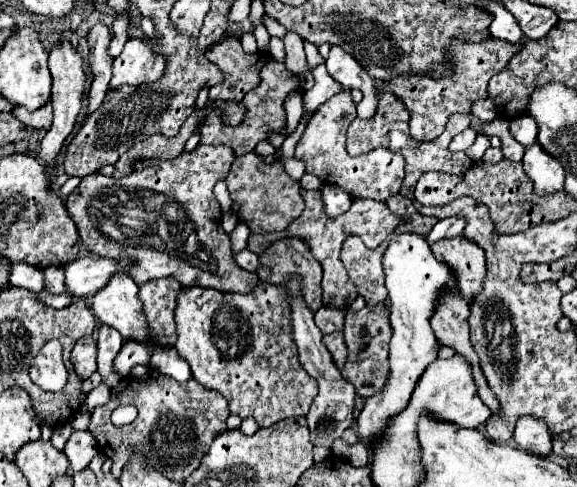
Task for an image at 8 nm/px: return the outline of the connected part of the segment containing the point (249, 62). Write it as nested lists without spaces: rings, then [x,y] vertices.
[[[228,36],[214,44],[208,52],[208,60],[224,72],[224,82],[210,88],[210,100],[242,100],[246,92],[258,88],[260,70],[272,60],[266,52],[246,54],[238,38]]]

